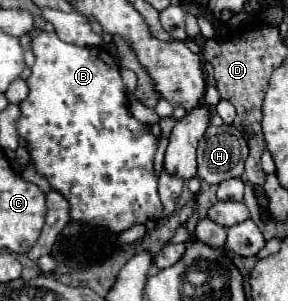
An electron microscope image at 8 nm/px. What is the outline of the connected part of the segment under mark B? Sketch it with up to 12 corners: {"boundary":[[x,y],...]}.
{"boundary":[[32,39],[18,133],[70,219],[162,219],[158,139],[104,49]]}

